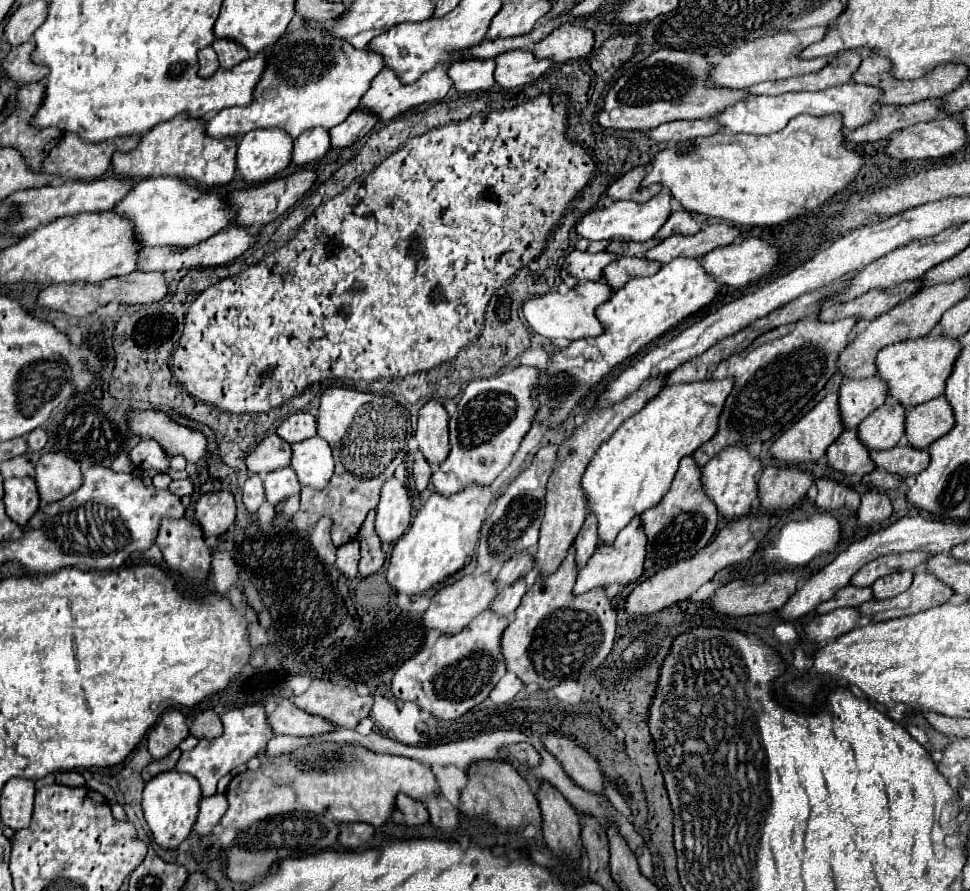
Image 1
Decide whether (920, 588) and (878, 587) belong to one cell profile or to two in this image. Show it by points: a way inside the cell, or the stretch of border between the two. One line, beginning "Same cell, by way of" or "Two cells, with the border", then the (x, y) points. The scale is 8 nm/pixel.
Two cells, with the border (874, 600), (890, 599), (907, 591), (913, 582), (914, 572)

